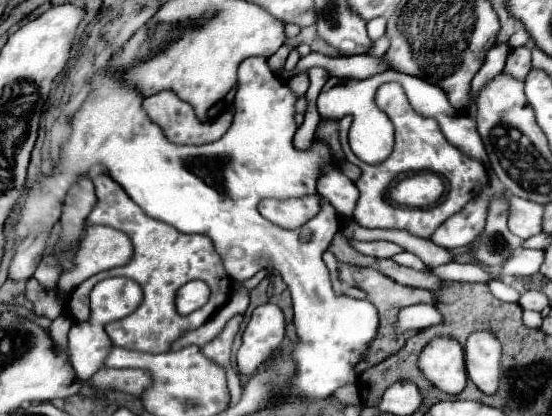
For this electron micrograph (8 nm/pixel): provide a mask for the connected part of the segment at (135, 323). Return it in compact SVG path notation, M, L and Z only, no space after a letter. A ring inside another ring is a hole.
M105 174L95 176L95 186L97 186L99 202L93 208L93 212L87 216L85 228L95 226L95 224L103 224L103 226L111 226L115 230L125 232L135 246L135 254L127 266L113 268L113 270L107 270L107 272L101 272L101 274L87 278L81 286L77 286L71 292L65 310L75 322L89 320L89 292L99 280L109 278L109 276L133 278L135 282L139 282L143 286L143 304L127 318L117 320L117 322L109 322L105 326L105 332L109 334L113 344L119 344L127 350L139 350L139 352L151 352L151 354L169 352L171 344L185 330L199 328L227 303L232 294L232 280L223 268L221 256L215 252L213 242L207 236L183 234L169 224L163 224L159 220L149 218L125 194L125 190L121 190L121 186L115 184L113 180L109 180L109 176L105 176ZM189 280L203 280L209 286L211 296L209 296L209 302L205 306L201 306L199 310L191 312L189 316L179 316L175 310L175 292L183 284L187 284Z

